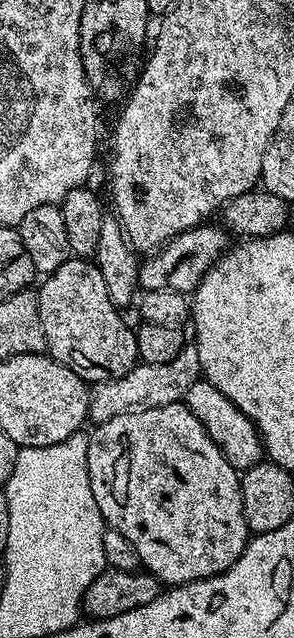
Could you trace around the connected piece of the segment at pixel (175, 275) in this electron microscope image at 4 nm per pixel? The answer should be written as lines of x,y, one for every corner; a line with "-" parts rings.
202,223
194,229
183,231
178,237
172,237
152,255
146,256
139,265
139,281
145,289
174,289
189,295
199,287
199,283
209,269
230,248
231,233
221,223

